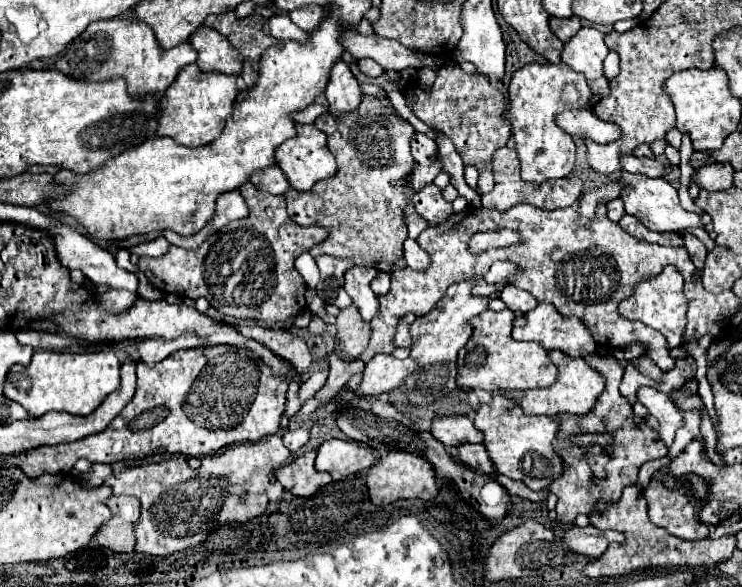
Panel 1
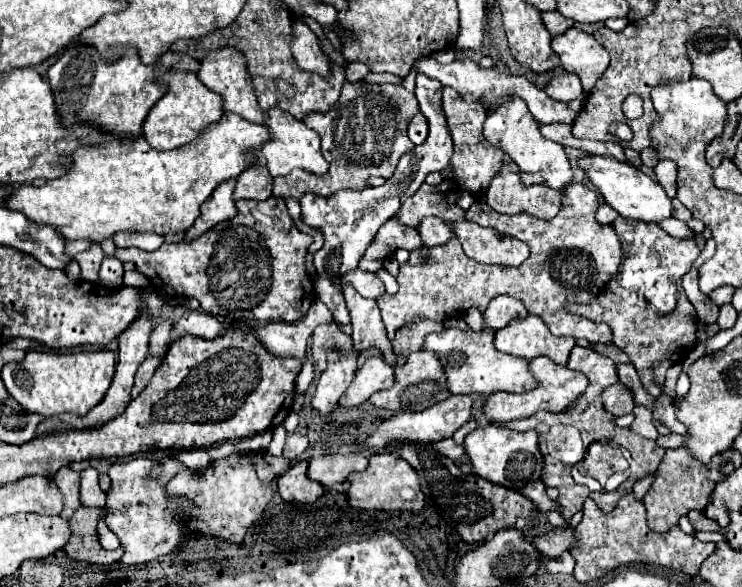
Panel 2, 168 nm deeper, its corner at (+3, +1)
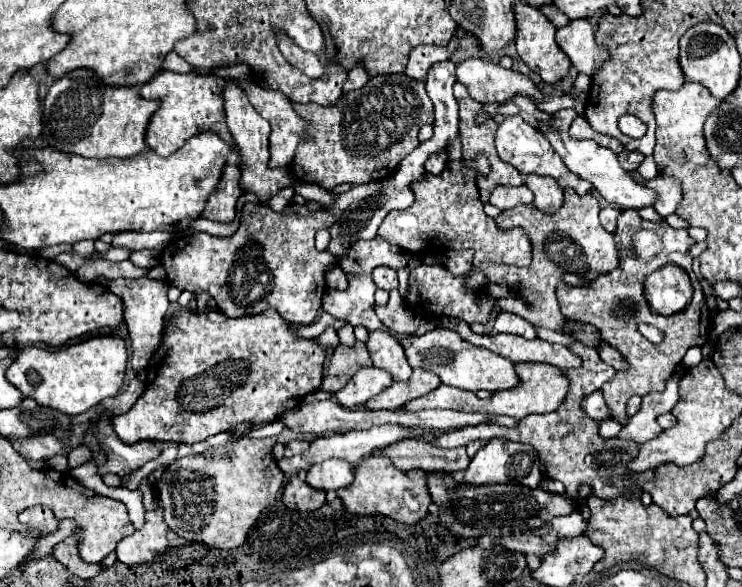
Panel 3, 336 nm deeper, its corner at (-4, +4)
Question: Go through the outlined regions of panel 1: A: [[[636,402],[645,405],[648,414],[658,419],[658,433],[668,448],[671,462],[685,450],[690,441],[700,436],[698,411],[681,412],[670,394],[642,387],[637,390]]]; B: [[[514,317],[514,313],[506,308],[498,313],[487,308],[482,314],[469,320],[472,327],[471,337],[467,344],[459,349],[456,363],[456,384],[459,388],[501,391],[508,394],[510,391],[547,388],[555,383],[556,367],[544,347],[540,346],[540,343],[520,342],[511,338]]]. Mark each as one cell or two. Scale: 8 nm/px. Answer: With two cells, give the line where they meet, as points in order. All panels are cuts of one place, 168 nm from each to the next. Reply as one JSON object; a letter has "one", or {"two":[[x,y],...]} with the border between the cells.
{"A":{"two":[[682,412],[683,424],[675,432],[668,448]]},"B":"one"}

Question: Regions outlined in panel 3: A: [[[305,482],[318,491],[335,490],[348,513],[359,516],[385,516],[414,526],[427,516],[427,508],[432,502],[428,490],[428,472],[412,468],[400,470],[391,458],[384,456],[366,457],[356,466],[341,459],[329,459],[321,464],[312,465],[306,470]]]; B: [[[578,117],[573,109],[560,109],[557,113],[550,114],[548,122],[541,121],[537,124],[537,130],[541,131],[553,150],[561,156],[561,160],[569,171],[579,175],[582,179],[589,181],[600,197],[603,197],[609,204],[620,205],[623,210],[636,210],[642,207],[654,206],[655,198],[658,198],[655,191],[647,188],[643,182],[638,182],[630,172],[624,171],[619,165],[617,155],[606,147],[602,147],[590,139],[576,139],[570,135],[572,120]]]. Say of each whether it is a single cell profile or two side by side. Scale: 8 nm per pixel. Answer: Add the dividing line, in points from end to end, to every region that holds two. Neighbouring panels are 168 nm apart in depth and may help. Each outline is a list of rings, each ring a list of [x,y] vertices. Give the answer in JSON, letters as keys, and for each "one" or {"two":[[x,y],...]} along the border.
{"A":{"two":[[354,466],[353,478],[349,484],[335,490]]},"B":"one"}

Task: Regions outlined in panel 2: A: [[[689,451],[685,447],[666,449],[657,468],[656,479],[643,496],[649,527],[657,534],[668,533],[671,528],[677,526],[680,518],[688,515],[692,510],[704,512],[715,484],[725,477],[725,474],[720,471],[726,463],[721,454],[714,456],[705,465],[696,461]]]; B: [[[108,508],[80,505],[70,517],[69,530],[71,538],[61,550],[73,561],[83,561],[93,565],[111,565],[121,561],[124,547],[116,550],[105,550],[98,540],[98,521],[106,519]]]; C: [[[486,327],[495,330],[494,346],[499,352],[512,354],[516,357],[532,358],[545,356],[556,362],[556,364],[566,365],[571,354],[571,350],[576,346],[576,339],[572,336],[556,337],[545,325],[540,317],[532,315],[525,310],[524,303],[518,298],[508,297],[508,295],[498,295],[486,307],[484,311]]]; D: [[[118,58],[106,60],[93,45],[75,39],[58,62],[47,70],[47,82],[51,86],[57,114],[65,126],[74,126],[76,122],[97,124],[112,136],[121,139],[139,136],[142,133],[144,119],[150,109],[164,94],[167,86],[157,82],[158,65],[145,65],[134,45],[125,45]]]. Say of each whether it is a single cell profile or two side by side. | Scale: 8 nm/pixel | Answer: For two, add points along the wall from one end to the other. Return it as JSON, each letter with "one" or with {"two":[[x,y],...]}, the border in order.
{"A":"one","B":"one","C":{"two":[[528,314],[513,320],[496,331]]},"D":"one"}

